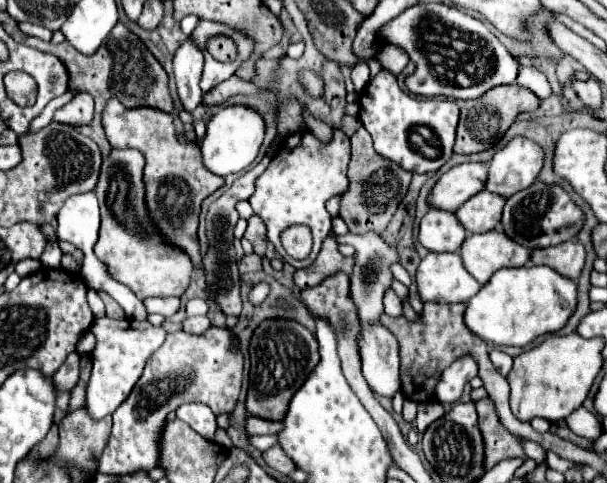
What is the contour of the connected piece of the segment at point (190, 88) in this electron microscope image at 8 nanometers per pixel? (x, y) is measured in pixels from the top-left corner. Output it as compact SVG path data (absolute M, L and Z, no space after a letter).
M188 37L174 53L176 87L186 111L194 111L196 105L202 103L202 89L198 85L202 75L202 65L204 65L204 55L200 47L194 43L194 39Z

